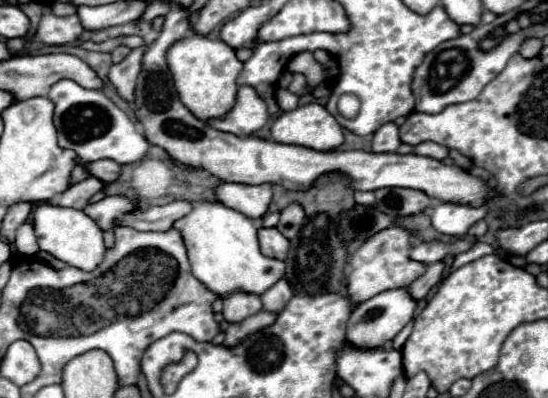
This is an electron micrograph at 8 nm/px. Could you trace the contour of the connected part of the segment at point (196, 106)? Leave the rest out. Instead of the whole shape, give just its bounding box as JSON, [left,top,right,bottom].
[168,33,242,121]

